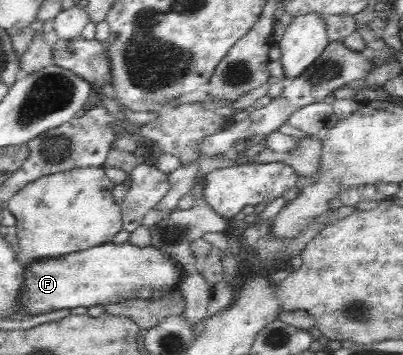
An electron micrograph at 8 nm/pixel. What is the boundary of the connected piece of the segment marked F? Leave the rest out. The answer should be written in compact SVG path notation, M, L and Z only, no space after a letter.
M108 242L97 247L89 247L84 251L65 255L57 259L47 259L41 262L29 263L25 272L25 283L21 289L22 311L27 316L55 311L57 309L73 309L73 307L107 307L123 301L159 301L173 291L180 291L181 283L185 279L185 268L173 260L173 257L161 252L155 247L137 247L131 243L115 244Z

